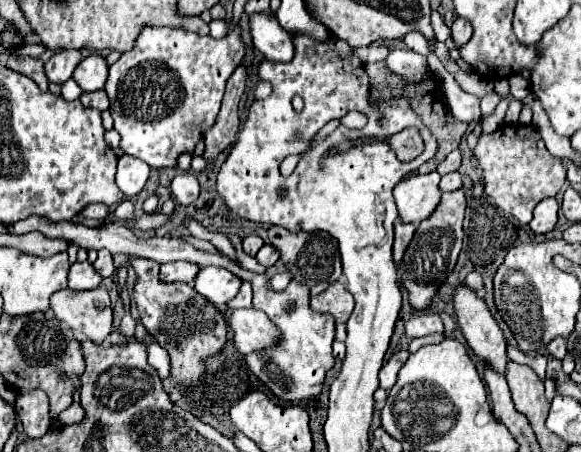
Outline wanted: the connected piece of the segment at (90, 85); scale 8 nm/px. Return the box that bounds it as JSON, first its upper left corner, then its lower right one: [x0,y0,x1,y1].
[73,55,109,91]

